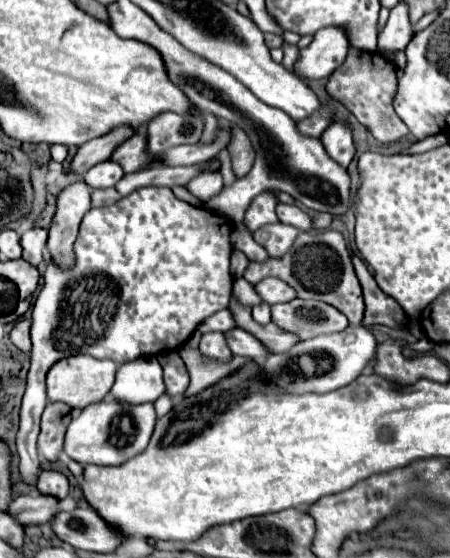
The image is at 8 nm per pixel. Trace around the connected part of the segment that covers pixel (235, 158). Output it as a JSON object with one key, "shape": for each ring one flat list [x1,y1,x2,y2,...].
{"shape":[[231,124,231,128,233,128,233,140,229,144,229,154,231,154,231,162,233,162,233,172,237,178,243,178,253,166,255,150,251,148,251,142,243,130,239,130,233,124]]}

